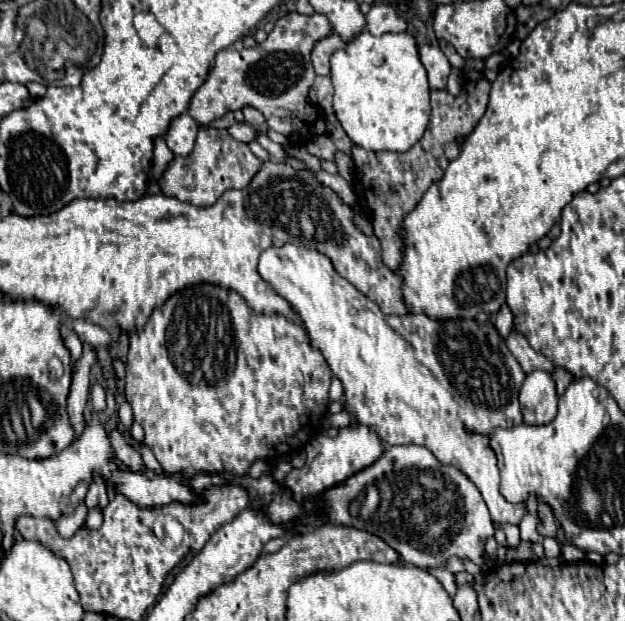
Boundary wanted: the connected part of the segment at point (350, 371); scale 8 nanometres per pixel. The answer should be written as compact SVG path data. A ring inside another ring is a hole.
M290 243L266 249L258 261L258 275L292 305L310 345L322 353L332 375L342 381L346 411L358 425L366 425L388 445L422 445L430 449L438 461L454 465L478 487L494 521L520 523L526 513L526 505L510 505L500 495L500 475L496 457L488 447L488 433L496 427L514 427L522 423L518 389L526 375L520 373L522 369L518 361L514 361L492 323L484 323L484 327L480 327L476 321L462 321L462 325L454 325L454 321L438 323L428 317L384 315L374 301L338 275L324 253Z

